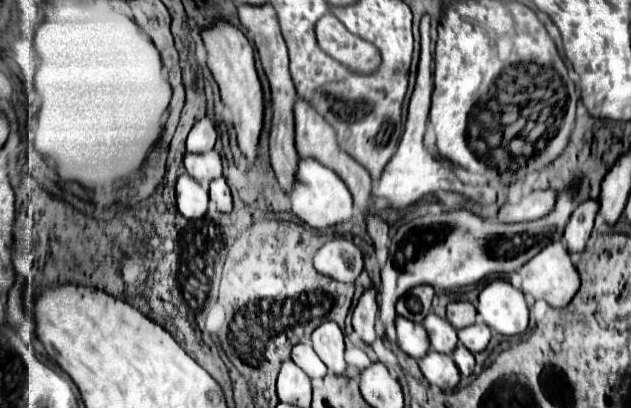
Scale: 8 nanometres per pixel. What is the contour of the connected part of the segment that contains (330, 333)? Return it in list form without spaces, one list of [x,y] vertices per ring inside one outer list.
[[[324,322],[312,332],[312,346],[332,374],[344,374],[344,334],[334,322]]]

